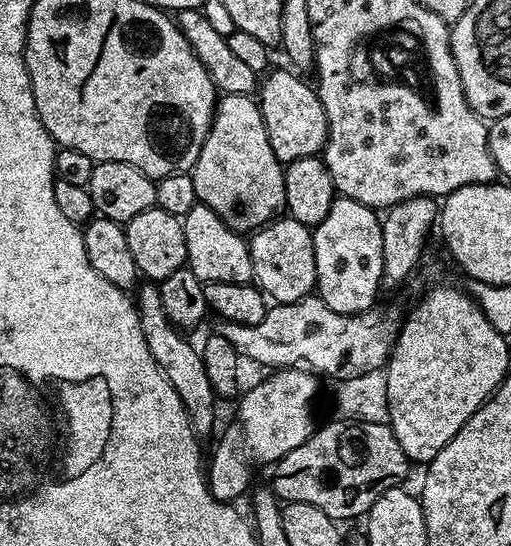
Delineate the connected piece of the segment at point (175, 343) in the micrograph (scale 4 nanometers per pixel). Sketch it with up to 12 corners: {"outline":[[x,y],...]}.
{"outline":[[154,283],[137,286],[144,343],[199,438],[216,398],[199,346],[164,315]]}

